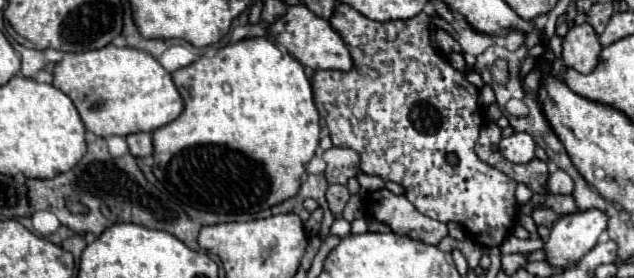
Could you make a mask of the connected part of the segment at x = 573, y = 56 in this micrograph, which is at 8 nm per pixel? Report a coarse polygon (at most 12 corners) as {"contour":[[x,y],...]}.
{"contour":[[586,23],[562,39],[562,61],[580,73],[594,71],[602,45]]}

